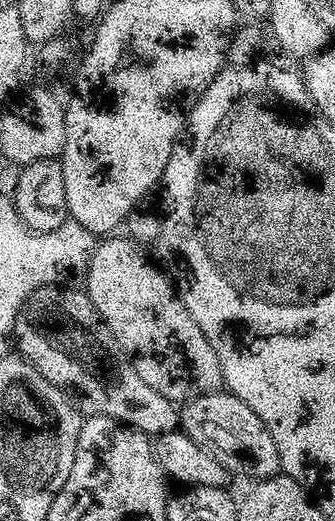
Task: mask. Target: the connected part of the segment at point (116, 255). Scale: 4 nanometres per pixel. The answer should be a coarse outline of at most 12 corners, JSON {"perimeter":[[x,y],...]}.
{"perimeter":[[128,237],[83,290],[135,373],[178,405],[222,386],[174,280]]}

